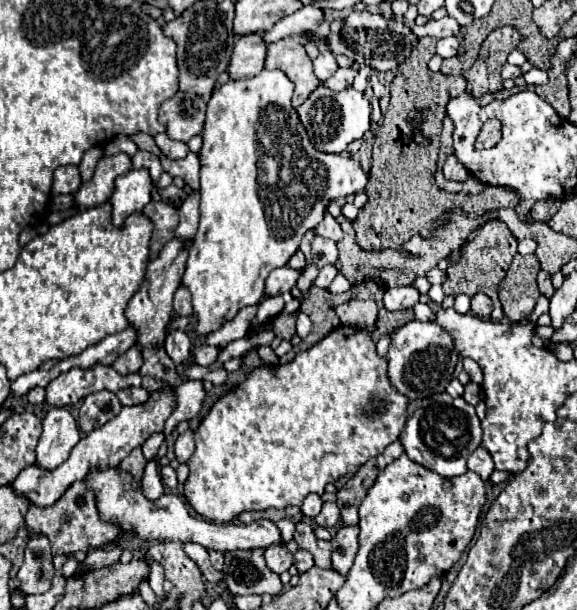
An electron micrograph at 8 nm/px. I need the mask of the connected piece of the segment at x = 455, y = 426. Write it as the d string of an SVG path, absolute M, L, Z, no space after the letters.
M448 392L428 396L422 406L406 422L406 434L402 436L402 446L408 458L444 478L454 478L466 472L468 456L480 446L482 430L474 406L462 398L452 398Z

